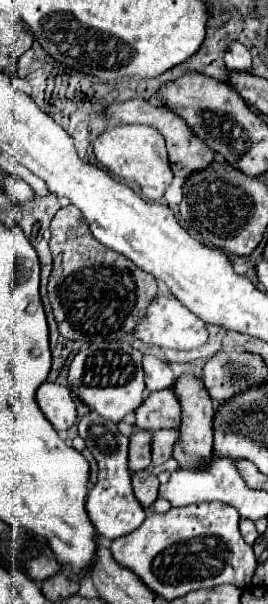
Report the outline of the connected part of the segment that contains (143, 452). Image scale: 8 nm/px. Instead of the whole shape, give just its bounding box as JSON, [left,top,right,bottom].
[129,431,151,471]

